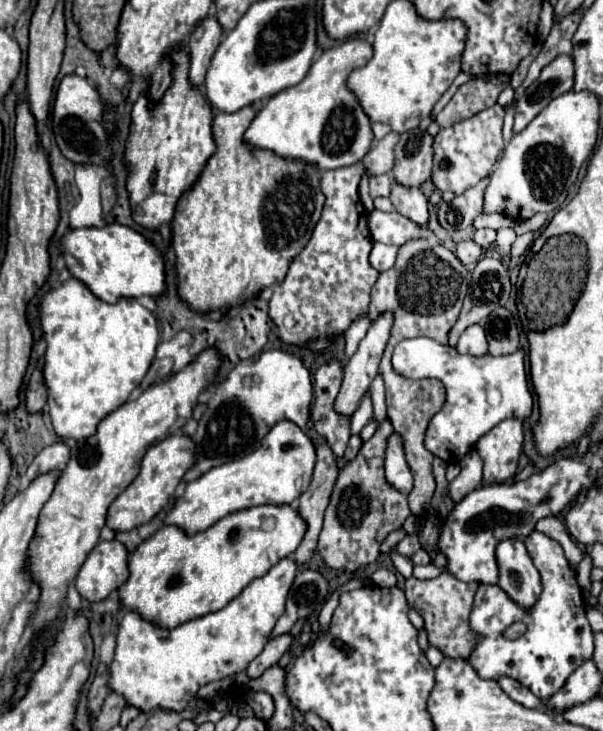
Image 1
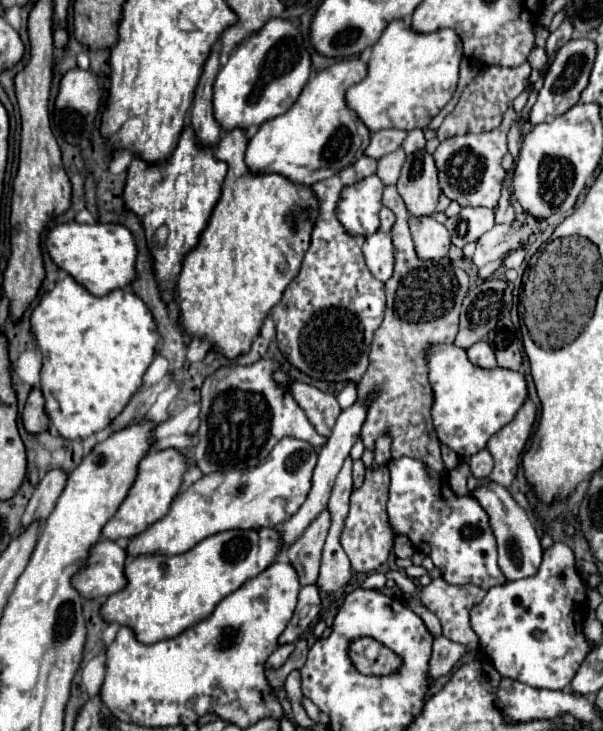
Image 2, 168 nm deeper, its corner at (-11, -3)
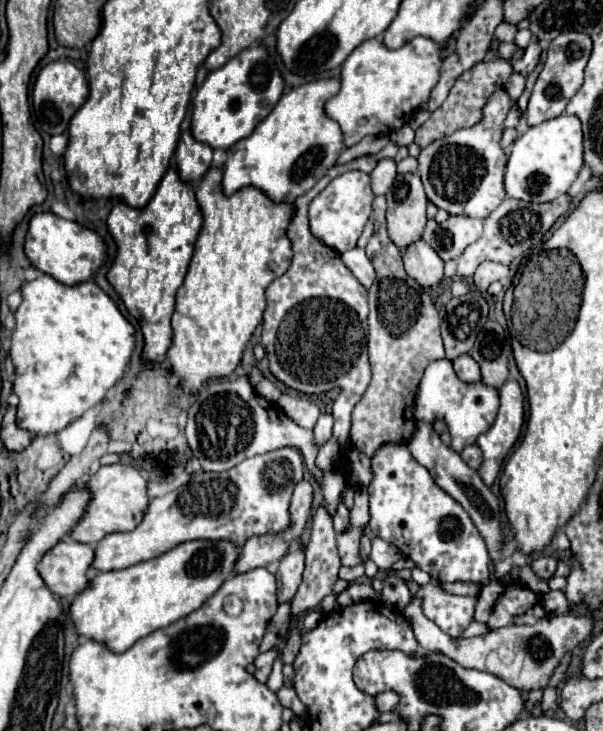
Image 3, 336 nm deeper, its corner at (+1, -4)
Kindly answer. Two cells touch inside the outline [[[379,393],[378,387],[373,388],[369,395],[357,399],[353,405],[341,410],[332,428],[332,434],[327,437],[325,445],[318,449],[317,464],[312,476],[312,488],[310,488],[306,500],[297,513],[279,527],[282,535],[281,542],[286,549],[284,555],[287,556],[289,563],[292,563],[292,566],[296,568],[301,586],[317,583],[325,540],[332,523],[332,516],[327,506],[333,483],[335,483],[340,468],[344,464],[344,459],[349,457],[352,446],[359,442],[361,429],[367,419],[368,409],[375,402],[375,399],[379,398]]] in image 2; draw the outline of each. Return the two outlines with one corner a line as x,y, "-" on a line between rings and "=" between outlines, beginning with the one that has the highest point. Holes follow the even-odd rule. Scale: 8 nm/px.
373,388
369,395
362,397
362,399
357,399
353,405
341,410
338,419
334,427
332,428
332,434
327,437
325,445
318,449
317,464
312,476
312,488
306,497
306,500
298,509
297,513
292,515
289,521
283,523
279,527
279,531
282,535
281,542
285,549
295,543
298,536
301,535
305,528
312,523
313,519
316,519
318,514
320,514
324,508
328,506
328,500
330,499
330,494
333,489
333,483
340,472
342,464
344,464
344,459
349,457
352,446
359,442
359,437
361,429
364,426
364,421
367,419
368,409
375,402
376,398
379,398
379,388
=
327,508
305,528
285,552
289,563
296,568
301,586
317,583
322,560
322,552
332,523
332,516

